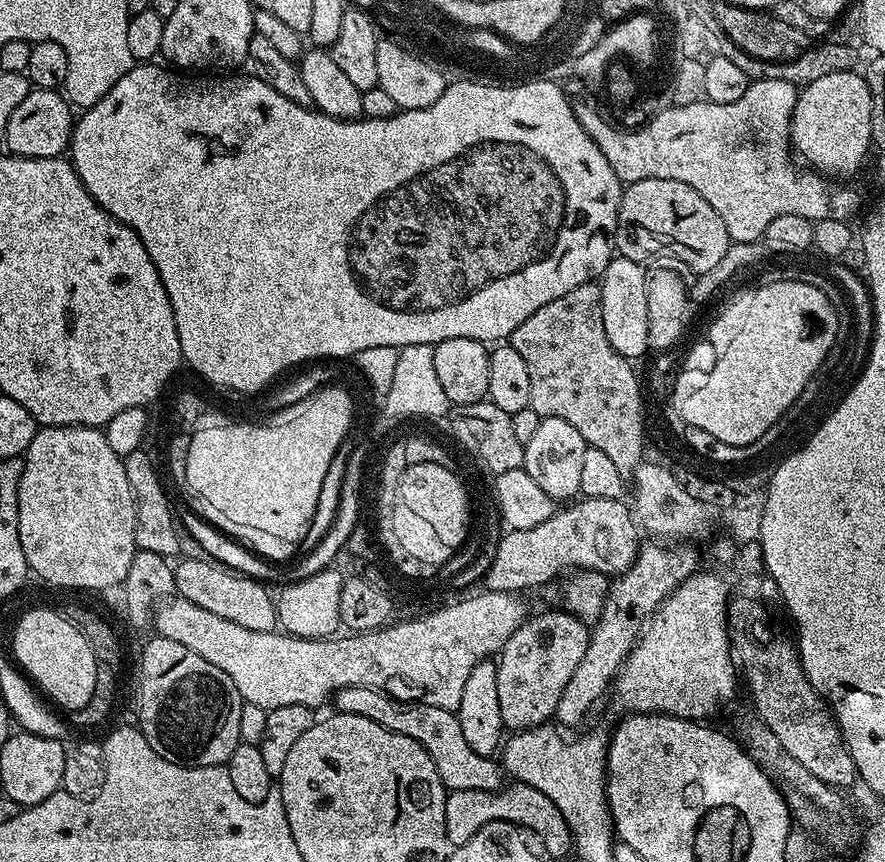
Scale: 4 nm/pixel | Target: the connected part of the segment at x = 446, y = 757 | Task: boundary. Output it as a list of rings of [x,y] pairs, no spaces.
[[[346,686],[338,688],[334,693],[336,712],[358,714],[358,718],[370,718],[370,722],[378,722],[391,732],[406,734],[406,738],[414,738],[430,754],[434,766],[440,775],[440,781],[448,790],[482,790],[495,792],[501,787],[502,768],[483,752],[470,750],[470,742],[462,734],[460,717],[451,708],[430,706],[419,700],[399,700],[386,692],[379,692],[370,686]]]

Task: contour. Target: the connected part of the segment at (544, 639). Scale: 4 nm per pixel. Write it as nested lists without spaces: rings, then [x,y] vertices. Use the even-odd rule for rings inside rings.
[[[543,610],[537,616],[529,615],[523,624],[510,634],[495,661],[498,678],[498,710],[508,730],[538,728],[555,717],[558,698],[566,690],[582,654],[586,654],[589,625],[583,624],[569,612]]]

